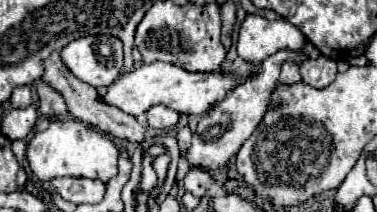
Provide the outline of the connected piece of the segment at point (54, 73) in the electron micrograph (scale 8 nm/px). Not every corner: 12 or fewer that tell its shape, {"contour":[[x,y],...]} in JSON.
{"contour":[[54,51],[44,61],[48,85],[68,113],[112,137],[142,143],[136,117],[98,99]]}

